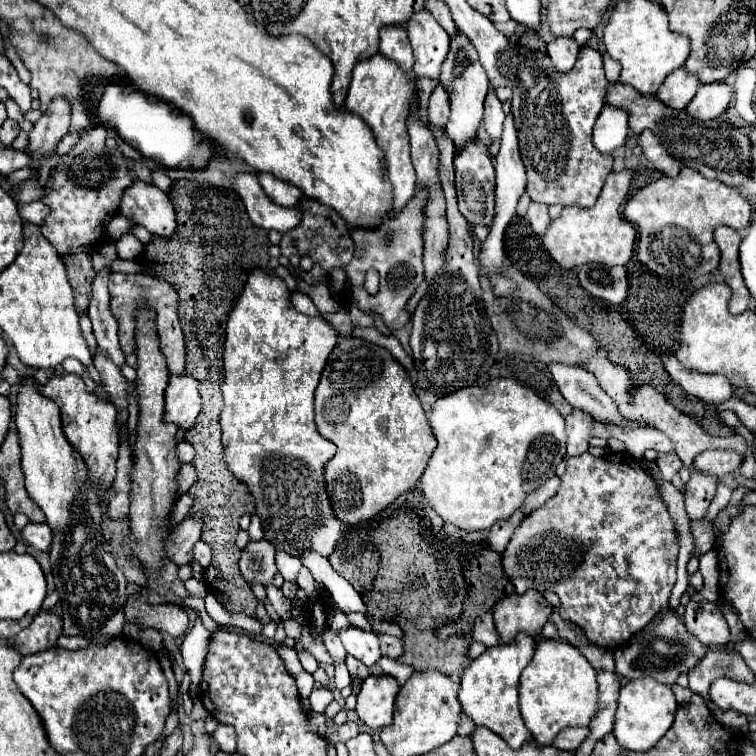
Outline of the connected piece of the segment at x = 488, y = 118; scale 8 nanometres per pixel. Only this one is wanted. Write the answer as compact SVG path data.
M489 86L489 92L487 92L487 98L485 98L485 116L483 116L489 138L495 140L495 138L501 136L503 120L505 120L505 112L501 108L501 102L495 96L495 88Z

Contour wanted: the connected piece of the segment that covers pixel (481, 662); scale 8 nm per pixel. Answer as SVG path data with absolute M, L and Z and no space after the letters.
M517 634L517 638L509 644L499 644L487 648L479 658L475 658L461 674L461 690L459 700L463 712L477 724L499 734L511 748L519 750L519 746L531 740L531 732L525 728L521 712L519 712L519 676L525 666L531 662L537 640L529 634Z

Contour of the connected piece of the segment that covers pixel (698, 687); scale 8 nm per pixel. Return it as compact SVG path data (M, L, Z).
M709 650L709 654L701 660L697 670L689 676L689 688L703 696L703 700L709 698L709 684L715 678L733 678L737 682L755 682L755 674L747 668L743 658L739 658L737 652L723 652L723 650Z

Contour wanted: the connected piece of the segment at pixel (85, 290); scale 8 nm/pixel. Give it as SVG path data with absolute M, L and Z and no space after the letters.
M85 252L73 254L73 258L67 258L67 274L69 282L73 286L75 294L75 308L79 314L87 314L89 300L91 300L91 284L95 278L93 266L91 266L91 256Z

